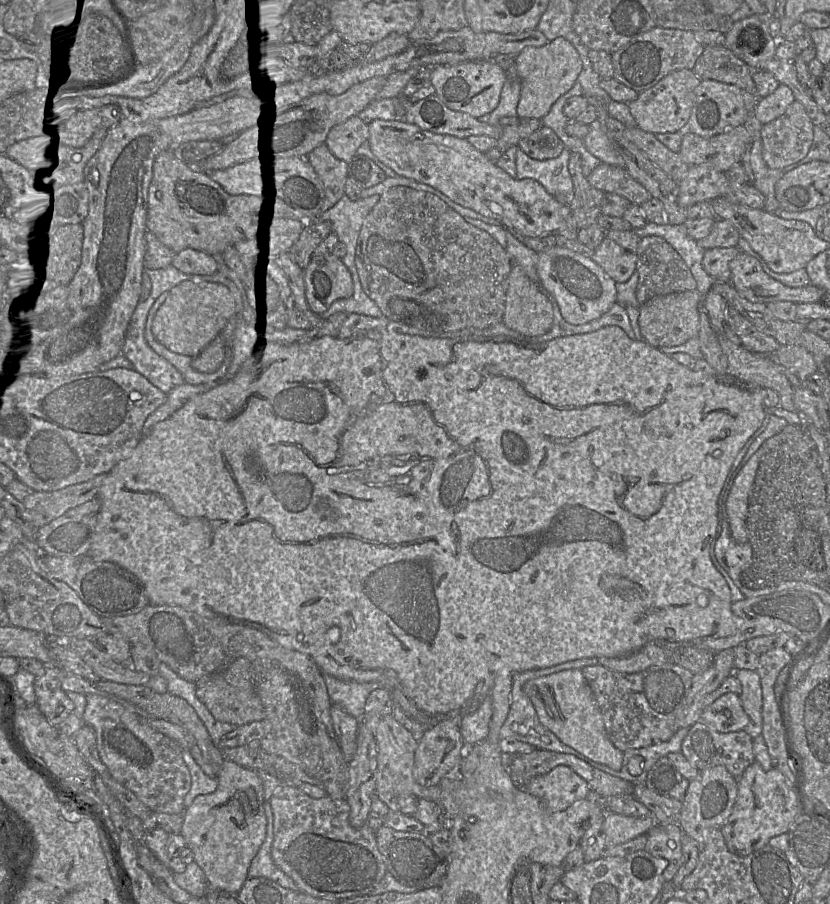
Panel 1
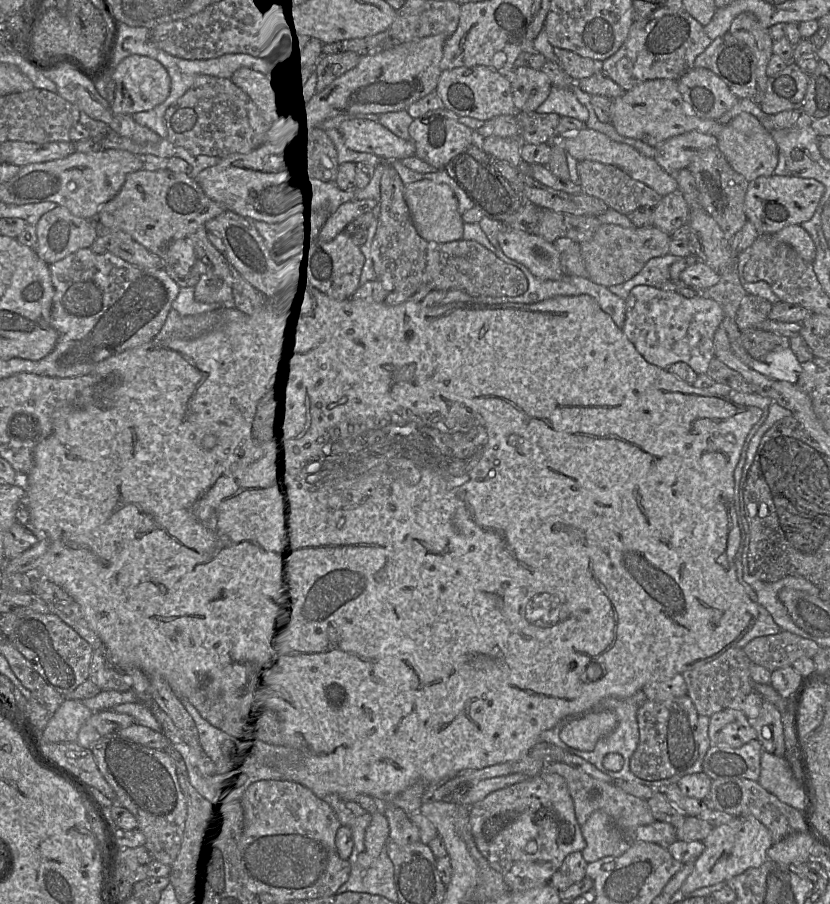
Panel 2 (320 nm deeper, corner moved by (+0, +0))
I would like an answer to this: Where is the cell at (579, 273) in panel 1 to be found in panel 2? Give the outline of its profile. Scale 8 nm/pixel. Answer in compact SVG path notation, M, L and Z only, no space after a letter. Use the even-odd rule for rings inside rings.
M506 228L498 235L498 242L507 257L523 264L539 279L557 280L565 275L553 243L534 233Z

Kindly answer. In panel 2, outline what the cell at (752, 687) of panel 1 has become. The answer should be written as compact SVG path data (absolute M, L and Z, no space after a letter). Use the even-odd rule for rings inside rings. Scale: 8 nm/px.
M763 701L759 714L748 718L748 723L756 731L756 739L764 751L784 757L786 748L781 713L773 704Z

